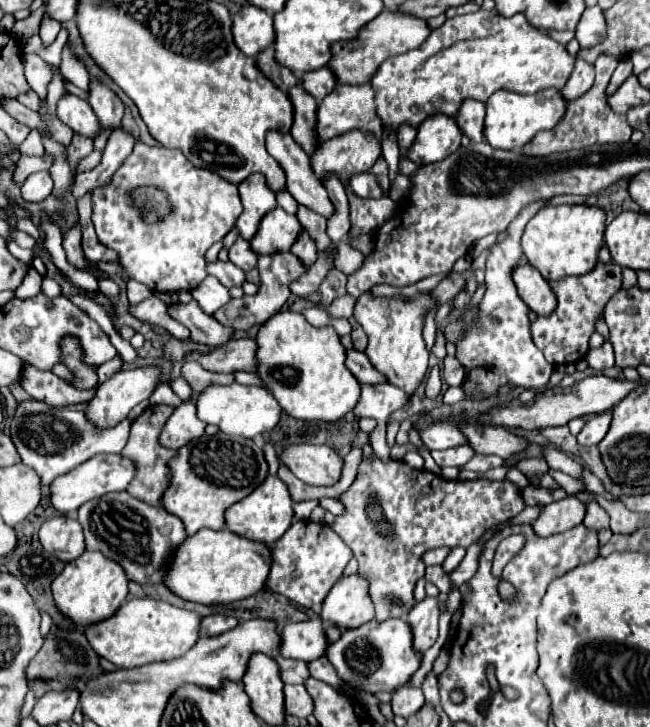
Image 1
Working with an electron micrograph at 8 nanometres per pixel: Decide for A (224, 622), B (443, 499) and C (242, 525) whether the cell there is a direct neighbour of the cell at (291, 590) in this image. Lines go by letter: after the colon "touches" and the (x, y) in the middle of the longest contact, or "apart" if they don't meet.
A: apart
B: touches (342, 540)
C: touches (283, 534)

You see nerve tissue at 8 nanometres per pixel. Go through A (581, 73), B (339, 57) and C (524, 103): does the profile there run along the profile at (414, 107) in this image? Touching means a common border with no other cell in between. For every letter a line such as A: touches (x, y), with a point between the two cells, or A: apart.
A: touches (569, 75)
B: touches (399, 54)
C: touches (522, 94)

